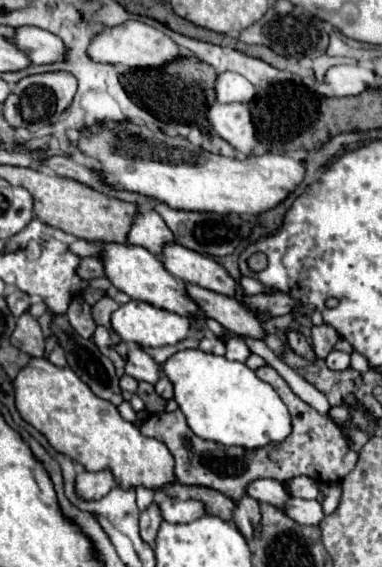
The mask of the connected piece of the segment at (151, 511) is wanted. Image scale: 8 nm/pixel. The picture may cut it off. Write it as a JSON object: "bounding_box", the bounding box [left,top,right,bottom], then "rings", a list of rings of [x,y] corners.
{"bounding_box":[140,503,162,545],"rings":[[[152,503],[144,513],[140,513],[140,537],[144,543],[152,545],[156,541],[156,533],[160,529],[160,523],[162,523],[162,517],[160,517],[156,503]]]}

